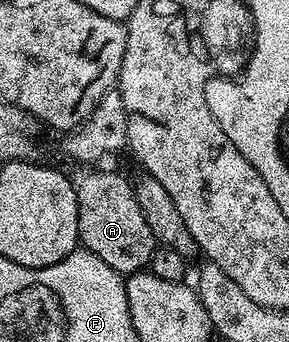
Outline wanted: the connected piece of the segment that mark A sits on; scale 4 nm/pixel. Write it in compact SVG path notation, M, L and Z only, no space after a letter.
M97 169L90 171L95 171L95 173L88 174L82 182L79 180L76 185L78 191L78 239L81 248L104 259L104 263L108 263L108 267L112 267L123 275L145 270L154 254L156 242L148 227L148 219L144 219L144 211L140 207L140 203L136 203L131 178L126 178L122 173L113 173L110 169Z

